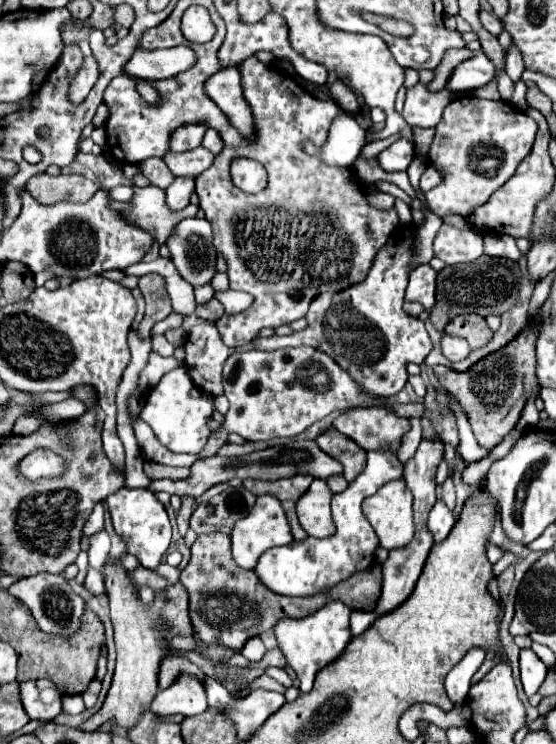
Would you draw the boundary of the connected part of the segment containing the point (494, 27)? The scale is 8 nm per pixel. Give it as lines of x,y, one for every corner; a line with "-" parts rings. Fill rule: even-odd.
481,10
481,12
479,12
479,18
481,18
483,28
485,28
487,32
491,32
495,38
499,38
499,34
501,34
501,30
503,30
503,26
501,26
499,18
497,18
497,16
491,16
491,14
489,14
489,12
485,12
485,10

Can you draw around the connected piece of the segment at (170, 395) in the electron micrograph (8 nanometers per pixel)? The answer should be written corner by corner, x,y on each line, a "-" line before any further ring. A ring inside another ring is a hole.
175,368
169,374
165,374
153,390
149,390
145,398
145,408
141,412
141,420
149,422
159,442
169,450
199,454
211,436
209,420
213,418
213,412
215,412
213,400
207,400
205,396
197,396
197,394
193,396
193,382
187,370

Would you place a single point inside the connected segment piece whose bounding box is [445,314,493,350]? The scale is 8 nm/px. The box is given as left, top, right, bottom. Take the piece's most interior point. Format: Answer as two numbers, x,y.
471,327

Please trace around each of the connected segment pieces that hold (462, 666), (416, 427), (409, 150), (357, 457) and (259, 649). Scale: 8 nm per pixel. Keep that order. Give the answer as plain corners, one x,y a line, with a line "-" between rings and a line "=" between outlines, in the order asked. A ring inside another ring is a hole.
472,648
446,676
444,686
449,699
457,704
464,703
471,687
474,673
482,665
486,656
482,648
=
413,418
413,420
411,420
411,430
403,436
401,446
399,446
399,450
397,450
399,460
401,460
401,462
407,462
407,460
415,454
419,442
421,442
421,424
419,424
419,420
=
401,138
395,144
391,144
387,150
383,150
377,160
383,170
393,172
393,170
407,170
409,164
415,158
415,142
=
329,428
329,434
321,434
315,442
325,454
337,458
345,466
343,476
349,482
353,482
365,468
365,450
361,450
361,446
357,446
353,440
345,438
345,434
337,434
333,428
=
257,636
257,638
251,638
251,640
245,644
245,648
241,650
241,654
243,654
247,660
251,660
251,662
259,662
259,660
263,658
263,654
265,654
265,646
263,646
261,638
259,638
259,636

